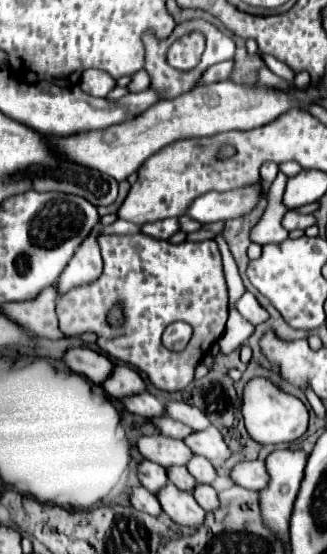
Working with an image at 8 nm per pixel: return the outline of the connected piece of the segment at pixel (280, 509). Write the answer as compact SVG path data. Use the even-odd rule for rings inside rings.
M275 450L267 456L267 470L271 476L271 482L265 490L261 490L261 512L263 512L263 522L271 530L275 530L281 538L289 538L289 516L293 512L293 502L297 496L297 490L303 480L303 468L307 464L307 454L301 450Z

